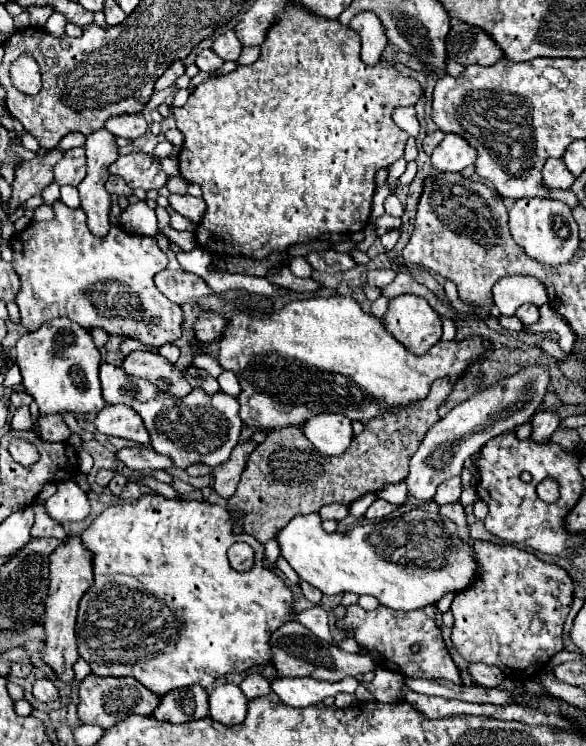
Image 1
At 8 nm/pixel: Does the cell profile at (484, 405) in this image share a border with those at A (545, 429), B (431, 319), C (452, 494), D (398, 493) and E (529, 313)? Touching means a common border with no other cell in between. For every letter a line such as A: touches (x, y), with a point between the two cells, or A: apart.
A: touches (534, 413)
B: apart
C: touches (440, 483)
D: touches (407, 486)
E: apart

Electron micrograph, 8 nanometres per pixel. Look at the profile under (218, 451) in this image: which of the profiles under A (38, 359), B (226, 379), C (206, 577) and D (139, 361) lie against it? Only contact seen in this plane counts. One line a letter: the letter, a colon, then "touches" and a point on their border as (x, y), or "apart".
A: touches (100, 384)
B: touches (228, 394)
C: apart
D: touches (154, 384)

